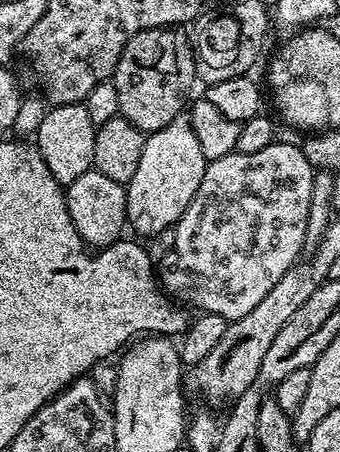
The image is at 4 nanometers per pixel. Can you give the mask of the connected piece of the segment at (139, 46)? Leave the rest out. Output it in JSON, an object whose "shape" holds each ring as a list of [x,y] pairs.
{"shape":[[[164,27],[146,29],[133,35],[121,51],[121,59],[115,68],[113,80],[117,87],[119,116],[133,123],[133,127],[137,127],[145,135],[161,131],[161,127],[173,123],[188,108],[189,98],[192,96],[191,88],[197,85],[195,56],[191,50],[188,34],[179,27]]]}

